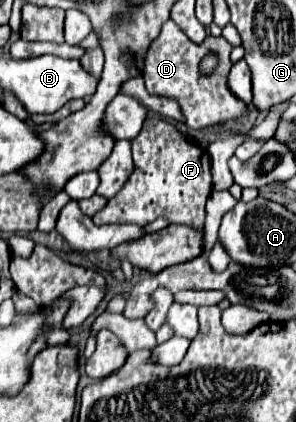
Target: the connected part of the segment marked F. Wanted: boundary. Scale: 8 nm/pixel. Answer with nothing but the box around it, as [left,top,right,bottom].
[93,117,211,227]

